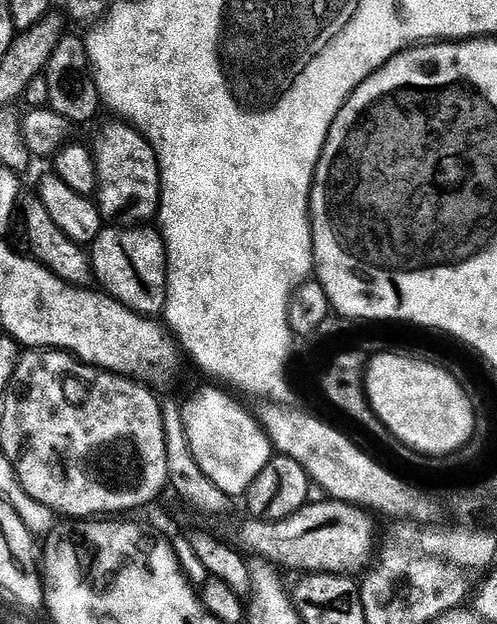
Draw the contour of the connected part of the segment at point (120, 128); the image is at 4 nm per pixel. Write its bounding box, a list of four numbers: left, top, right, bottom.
[91,118,160,226]

